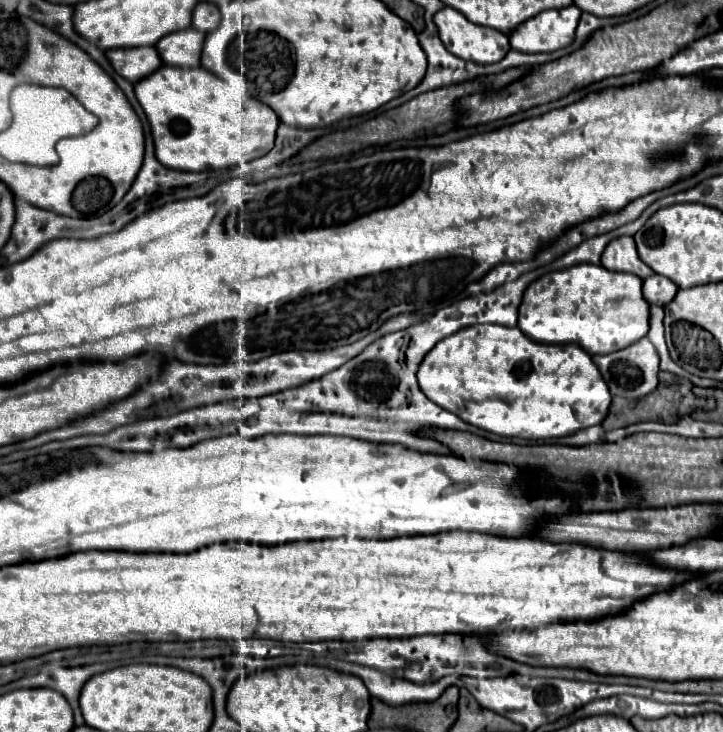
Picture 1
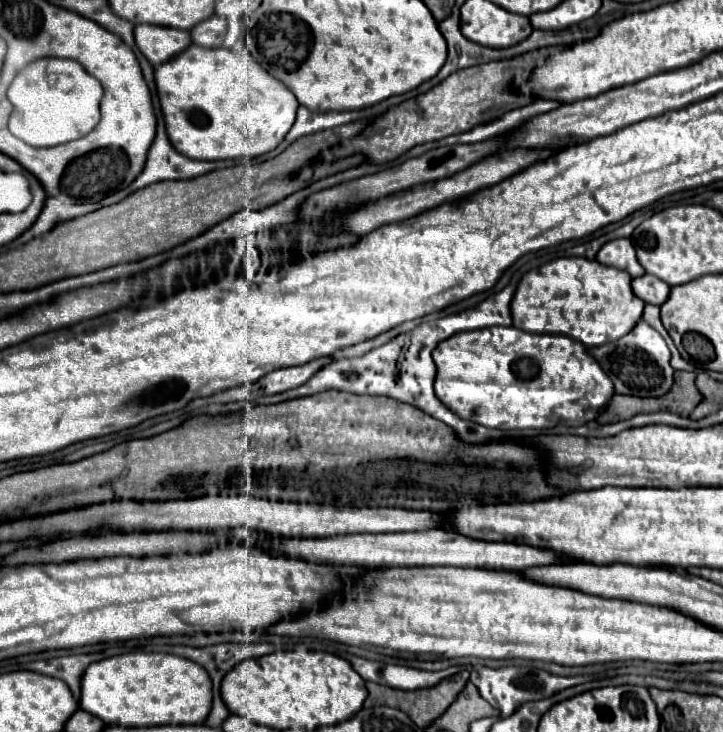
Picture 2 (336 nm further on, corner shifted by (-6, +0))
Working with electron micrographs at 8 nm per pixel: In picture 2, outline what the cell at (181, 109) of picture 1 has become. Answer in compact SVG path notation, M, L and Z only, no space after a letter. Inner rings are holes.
M191 45L177 57L155 67L157 93L167 123L167 135L171 145L191 159L237 159L237 157L259 157L273 151L295 123L299 101L289 87L277 81L271 73L261 69L253 61L251 53L239 53L233 49L205 49Z

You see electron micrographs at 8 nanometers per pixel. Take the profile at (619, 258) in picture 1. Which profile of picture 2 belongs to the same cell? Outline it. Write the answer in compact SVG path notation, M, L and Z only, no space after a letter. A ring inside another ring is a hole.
M613 239L613 241L605 243L597 253L597 261L607 267L623 269L631 277L645 275L645 269L639 265L639 261L635 257L635 249L629 239Z

